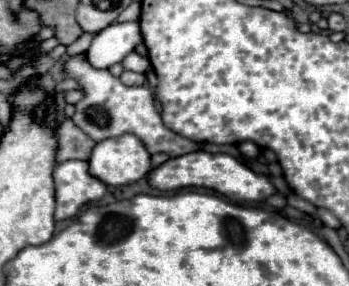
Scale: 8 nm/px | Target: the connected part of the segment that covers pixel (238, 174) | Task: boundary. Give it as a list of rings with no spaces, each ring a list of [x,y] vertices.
[[[193,151],[175,159],[167,159],[163,165],[155,167],[149,173],[149,185],[159,191],[177,191],[181,187],[207,187],[229,197],[231,201],[261,201],[275,193],[267,177],[253,173],[249,167],[245,167],[231,155],[225,153],[213,155],[207,151]]]

